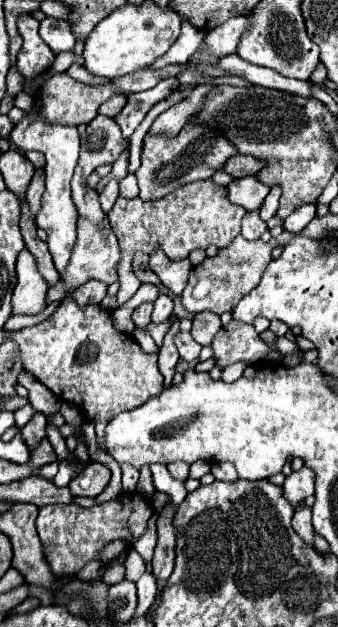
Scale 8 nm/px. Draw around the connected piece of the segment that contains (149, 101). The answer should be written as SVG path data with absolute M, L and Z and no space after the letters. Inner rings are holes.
M170 78L170 80L164 80L160 82L158 86L154 86L152 90L146 90L146 92L140 92L140 94L132 94L128 98L128 104L124 106L124 110L116 116L116 122L120 124L122 128L122 134L126 136L126 140L130 140L134 130L138 128L138 124L144 120L146 112L160 100L164 100L174 88L178 88L180 82L176 78Z

